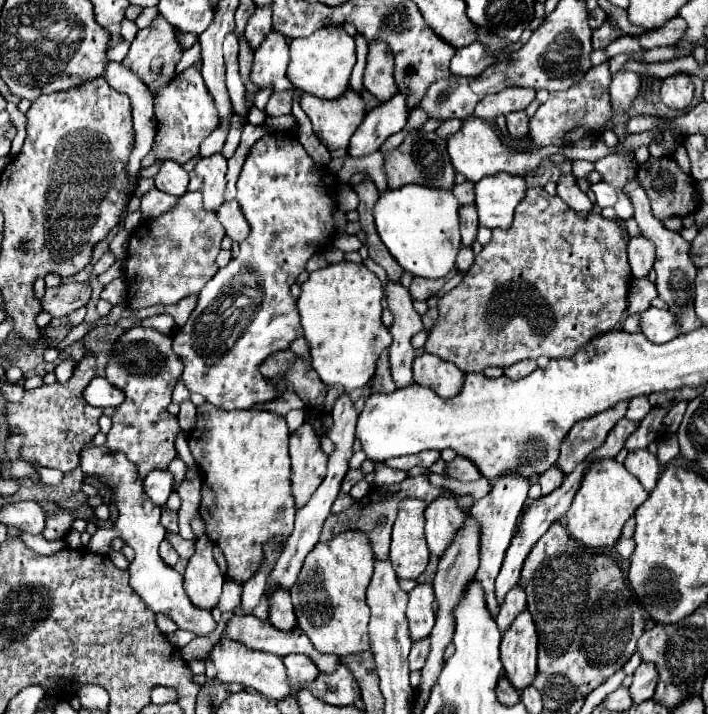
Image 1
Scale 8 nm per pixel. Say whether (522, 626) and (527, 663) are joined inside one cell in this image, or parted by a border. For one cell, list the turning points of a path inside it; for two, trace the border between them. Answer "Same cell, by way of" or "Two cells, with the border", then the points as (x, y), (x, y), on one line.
Same cell, by way of (528, 632), (525, 662)

